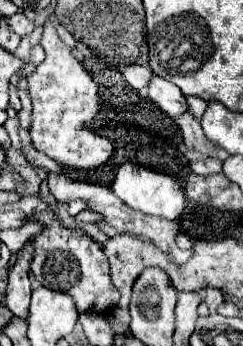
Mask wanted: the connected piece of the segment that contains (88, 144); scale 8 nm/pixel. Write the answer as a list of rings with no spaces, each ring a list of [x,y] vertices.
[[[50,21],[44,25],[42,47],[46,51],[46,59],[28,77],[28,91],[32,97],[32,143],[38,151],[46,153],[50,159],[64,167],[80,171],[96,169],[104,165],[114,153],[114,145],[108,139],[88,129],[88,123],[98,117],[102,107],[98,85],[78,63],[72,51],[58,39],[56,29]]]

